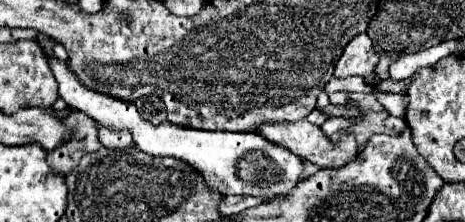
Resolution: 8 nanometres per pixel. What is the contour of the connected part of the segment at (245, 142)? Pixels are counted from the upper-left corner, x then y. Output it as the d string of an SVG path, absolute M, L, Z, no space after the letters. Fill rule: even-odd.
M49 54L47 60L59 84L59 96L67 102L67 106L89 114L97 124L111 128L115 132L129 130L135 146L141 152L147 152L151 156L171 156L183 160L185 164L189 164L199 172L207 188L217 190L221 196L229 196L229 194L255 196L261 202L271 202L279 196L287 196L301 182L301 174L307 162L281 144L275 144L253 132L207 132L207 130L177 126L167 120L155 126L139 114L133 102L81 86L77 74L73 74L73 70L65 60L59 60L57 56L49 56Z

